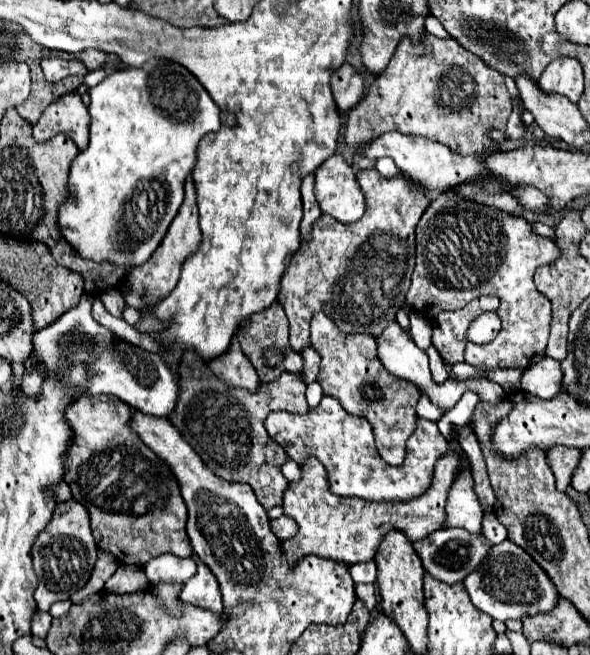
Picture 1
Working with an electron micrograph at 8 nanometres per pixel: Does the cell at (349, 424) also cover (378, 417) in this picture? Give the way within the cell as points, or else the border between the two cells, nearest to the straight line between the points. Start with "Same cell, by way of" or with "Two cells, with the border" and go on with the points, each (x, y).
Two cells, with the border (324, 395), (330, 395), (338, 399), (342, 408), (347, 413), (364, 417), (369, 421), (375, 432), (377, 451), (383, 457)

